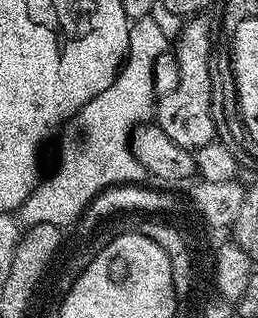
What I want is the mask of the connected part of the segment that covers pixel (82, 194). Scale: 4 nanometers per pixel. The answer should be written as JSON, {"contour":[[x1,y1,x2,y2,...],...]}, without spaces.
{"contour":[[136,18,130,23,126,61,118,75,88,104,67,118,58,142,58,167,43,177,34,191,22,201,16,217,23,227,52,224,72,227,98,194,110,187,138,184,147,177,146,167,132,149,132,135,139,126,149,123,156,110,152,68,156,56,167,53,168,39,151,18]]}

